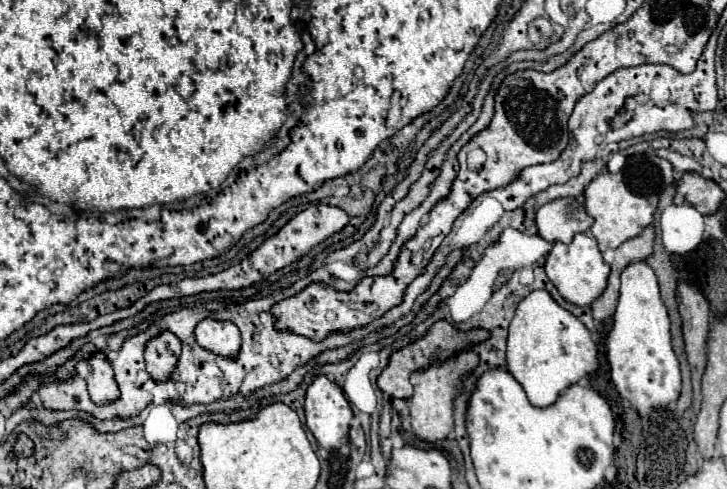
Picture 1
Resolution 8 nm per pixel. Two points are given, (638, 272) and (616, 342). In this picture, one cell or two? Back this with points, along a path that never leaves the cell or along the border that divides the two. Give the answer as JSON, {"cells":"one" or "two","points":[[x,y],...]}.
{"cells":"one","points":[[628,309]]}

